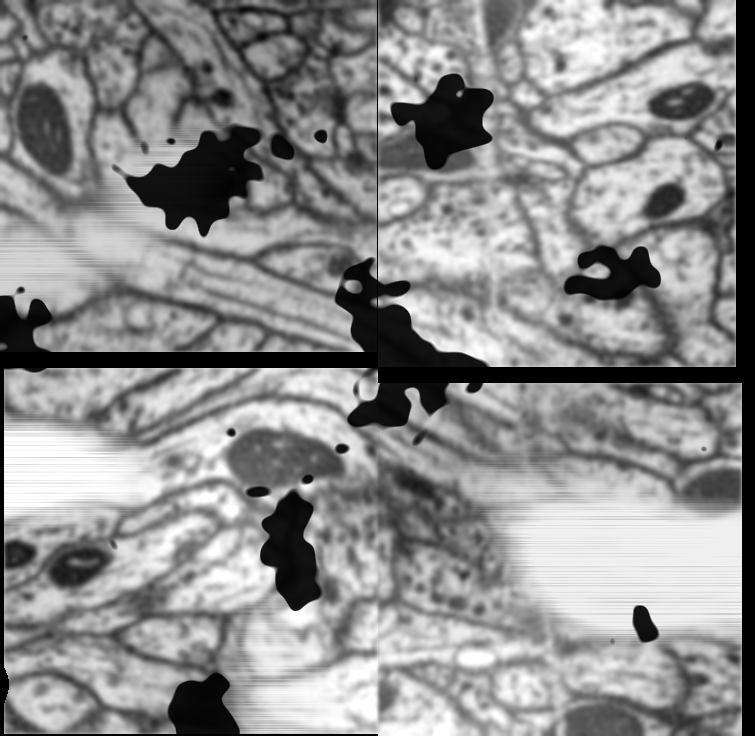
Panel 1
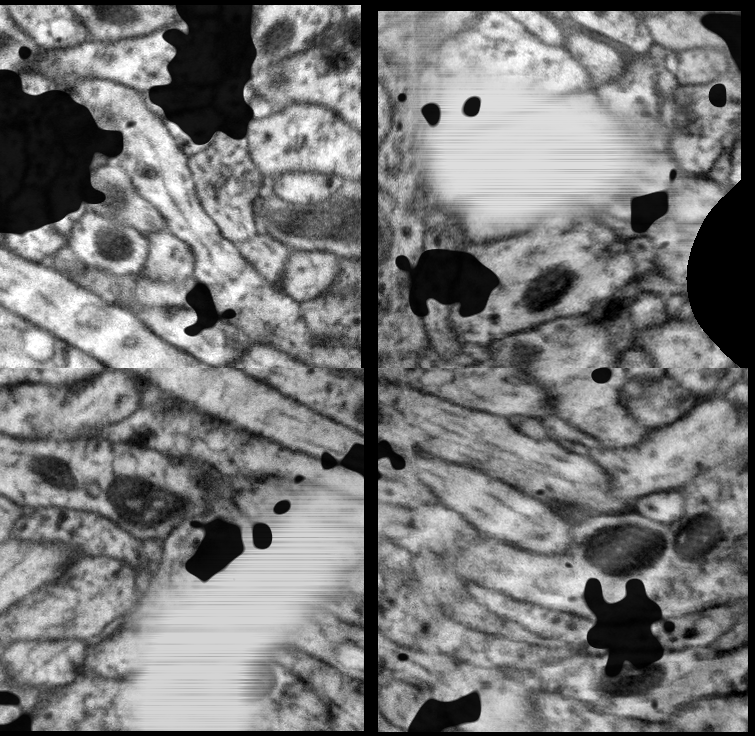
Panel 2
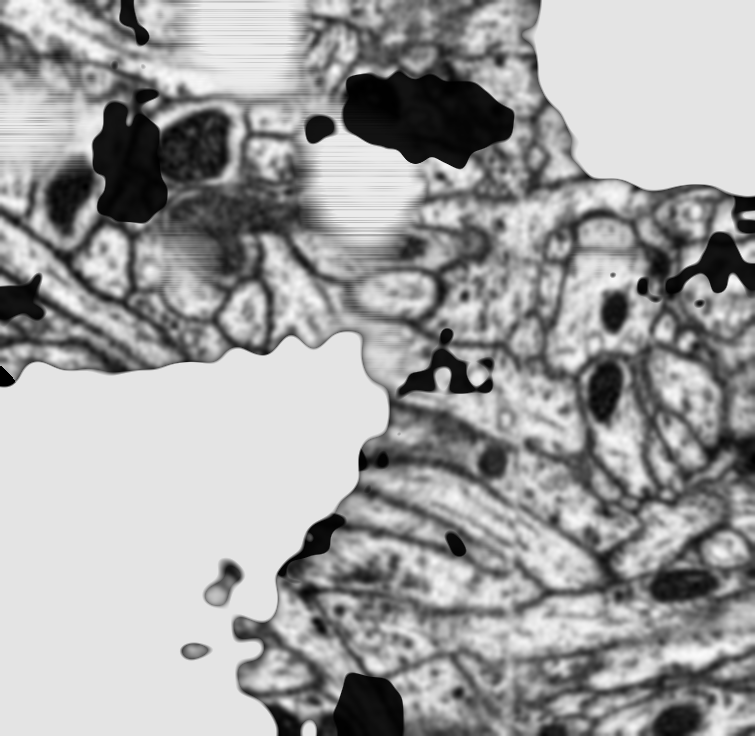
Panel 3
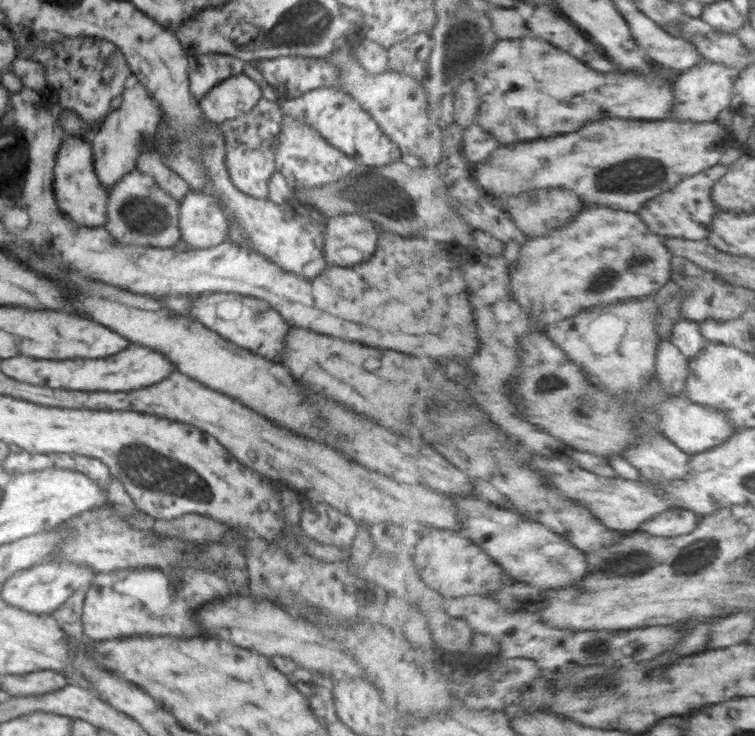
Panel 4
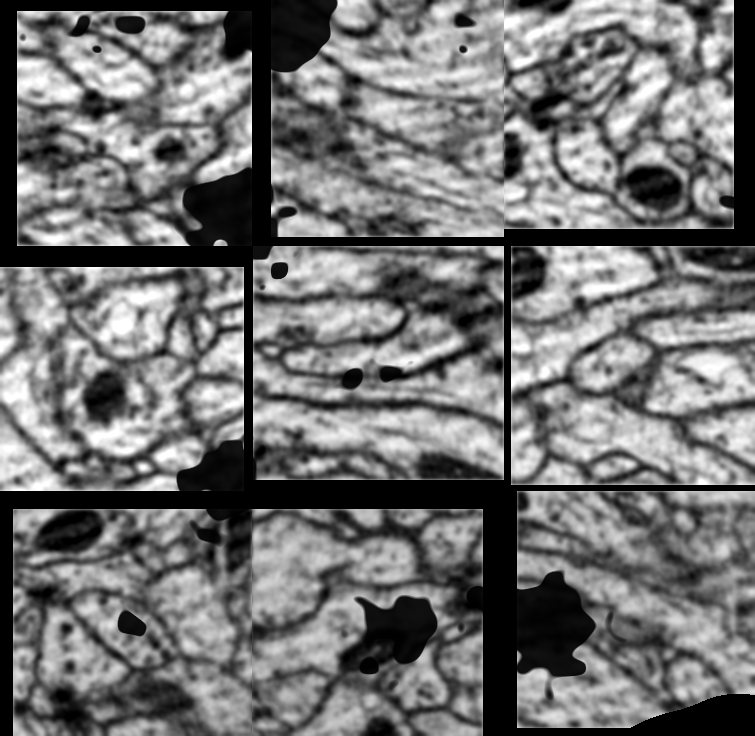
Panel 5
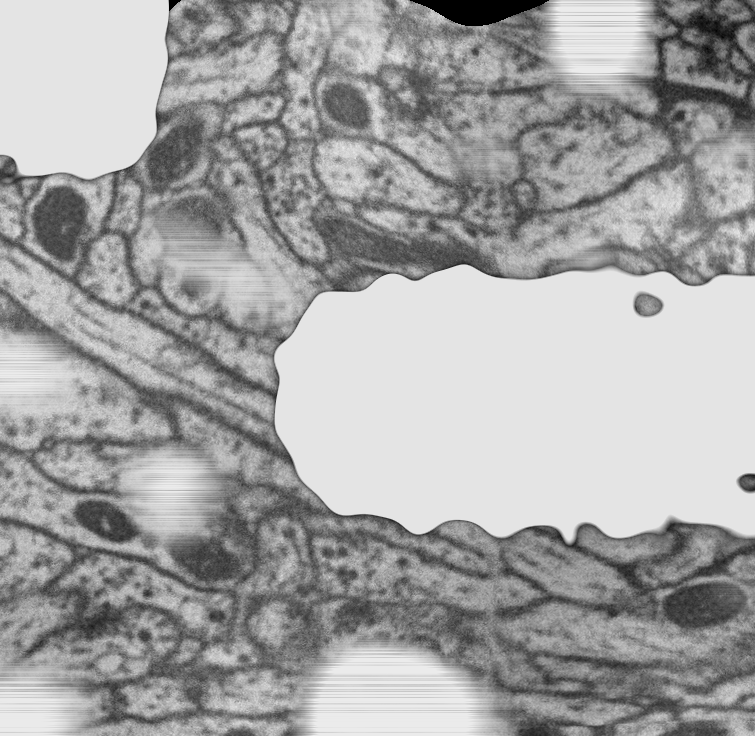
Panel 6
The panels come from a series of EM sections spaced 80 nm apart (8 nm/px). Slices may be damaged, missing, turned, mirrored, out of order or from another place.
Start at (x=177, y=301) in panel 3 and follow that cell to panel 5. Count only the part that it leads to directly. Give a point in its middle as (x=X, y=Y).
(x=650, y=187)

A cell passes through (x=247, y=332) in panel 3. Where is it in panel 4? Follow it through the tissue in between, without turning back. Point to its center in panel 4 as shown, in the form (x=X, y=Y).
(x=203, y=226)

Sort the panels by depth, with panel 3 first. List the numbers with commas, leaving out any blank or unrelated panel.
3, 6, 2, 1, 4, 5

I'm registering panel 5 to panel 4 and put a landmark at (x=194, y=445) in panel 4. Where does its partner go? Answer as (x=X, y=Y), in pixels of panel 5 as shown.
(x=494, y=446)

